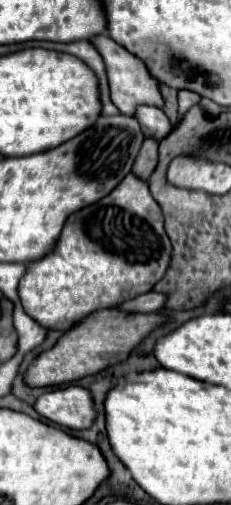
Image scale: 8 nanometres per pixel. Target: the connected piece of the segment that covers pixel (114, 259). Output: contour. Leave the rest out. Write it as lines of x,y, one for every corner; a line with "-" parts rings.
129,172
121,180
121,184
113,188
113,192
109,192
105,198
73,212
67,218
53,250
39,260
27,262
27,270
19,282
17,292
23,310
35,322
39,322
47,330
51,328
63,332
69,326
73,326
73,322
81,320
83,316
99,308
111,308
139,294
149,292
153,284
163,278
169,266
169,258
171,258
171,242
163,230
161,208
153,200
147,182
139,180
133,172

